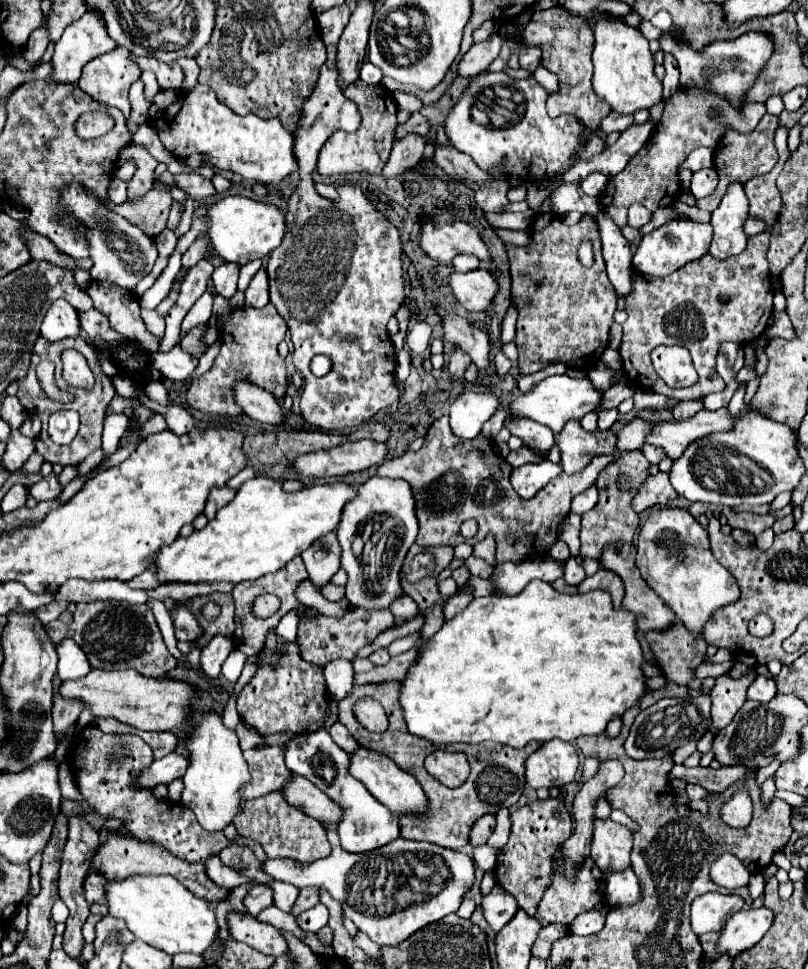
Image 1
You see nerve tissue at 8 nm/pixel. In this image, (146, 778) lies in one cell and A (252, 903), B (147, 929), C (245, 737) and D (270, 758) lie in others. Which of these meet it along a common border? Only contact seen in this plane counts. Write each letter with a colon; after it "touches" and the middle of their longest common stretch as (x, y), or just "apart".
A: apart
B: apart
C: apart
D: apart

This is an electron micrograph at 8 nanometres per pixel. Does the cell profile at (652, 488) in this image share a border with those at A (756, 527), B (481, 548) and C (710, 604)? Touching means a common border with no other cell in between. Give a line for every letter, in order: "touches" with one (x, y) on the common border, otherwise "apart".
A: apart
B: apart
C: touches (659, 507)

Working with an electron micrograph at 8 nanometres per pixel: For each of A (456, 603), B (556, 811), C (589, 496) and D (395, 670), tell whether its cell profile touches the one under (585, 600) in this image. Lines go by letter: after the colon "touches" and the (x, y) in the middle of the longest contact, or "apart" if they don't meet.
A: touches (461, 612)
B: apart
C: apart
D: touches (413, 664)

